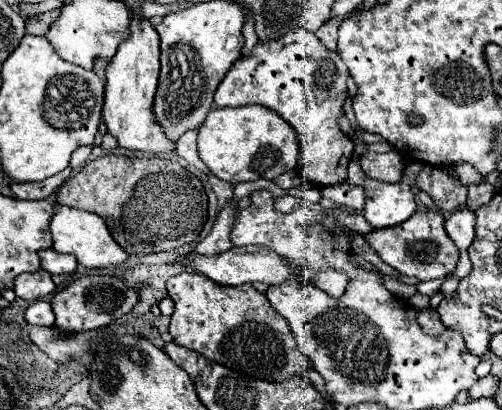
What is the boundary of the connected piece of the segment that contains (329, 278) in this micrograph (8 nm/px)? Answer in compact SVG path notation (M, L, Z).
M329 270L329 272L319 272L317 276L313 276L313 282L315 282L321 290L329 292L331 298L339 298L339 296L343 294L343 290L345 290L347 276L345 276L343 272L333 272L333 270Z

